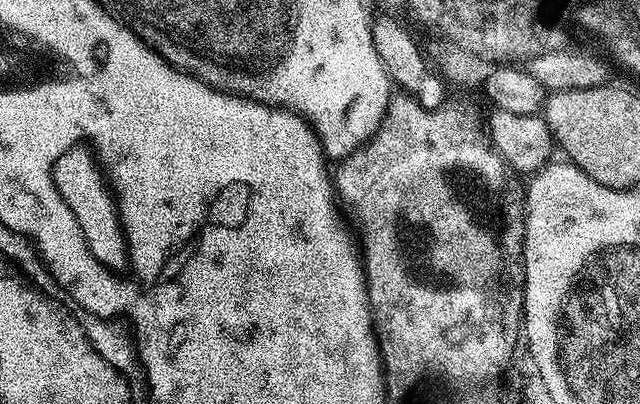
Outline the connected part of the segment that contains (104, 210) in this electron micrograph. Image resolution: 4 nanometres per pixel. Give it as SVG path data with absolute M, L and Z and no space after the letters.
M78 146L63 153L55 161L51 178L54 180L58 194L65 200L69 210L73 212L75 223L81 228L82 235L85 236L90 254L107 269L119 272L128 263L126 239L123 236L122 225L112 197L98 172L90 151L85 149L87 148Z

